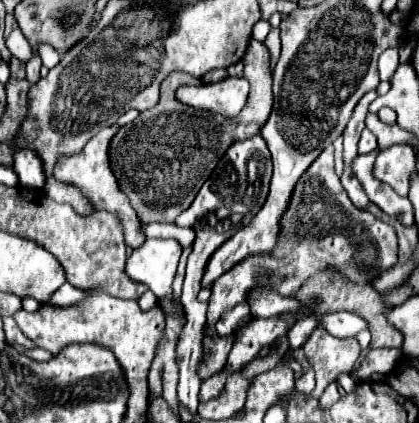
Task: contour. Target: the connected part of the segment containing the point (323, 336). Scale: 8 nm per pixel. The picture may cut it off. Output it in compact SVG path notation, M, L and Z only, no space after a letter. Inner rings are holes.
M314 329L308 337L308 361L318 369L316 393L310 397L318 399L330 381L336 381L342 373L352 373L362 355L360 343L352 339L336 339L324 329Z

